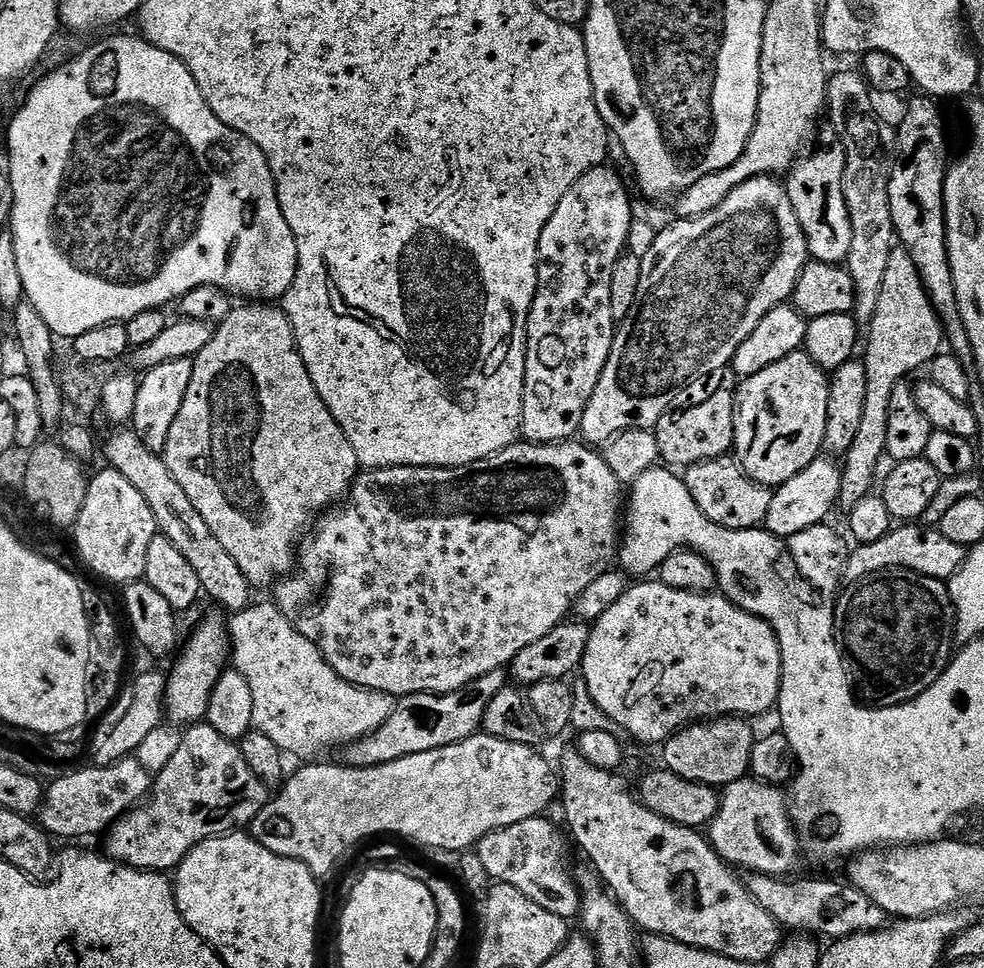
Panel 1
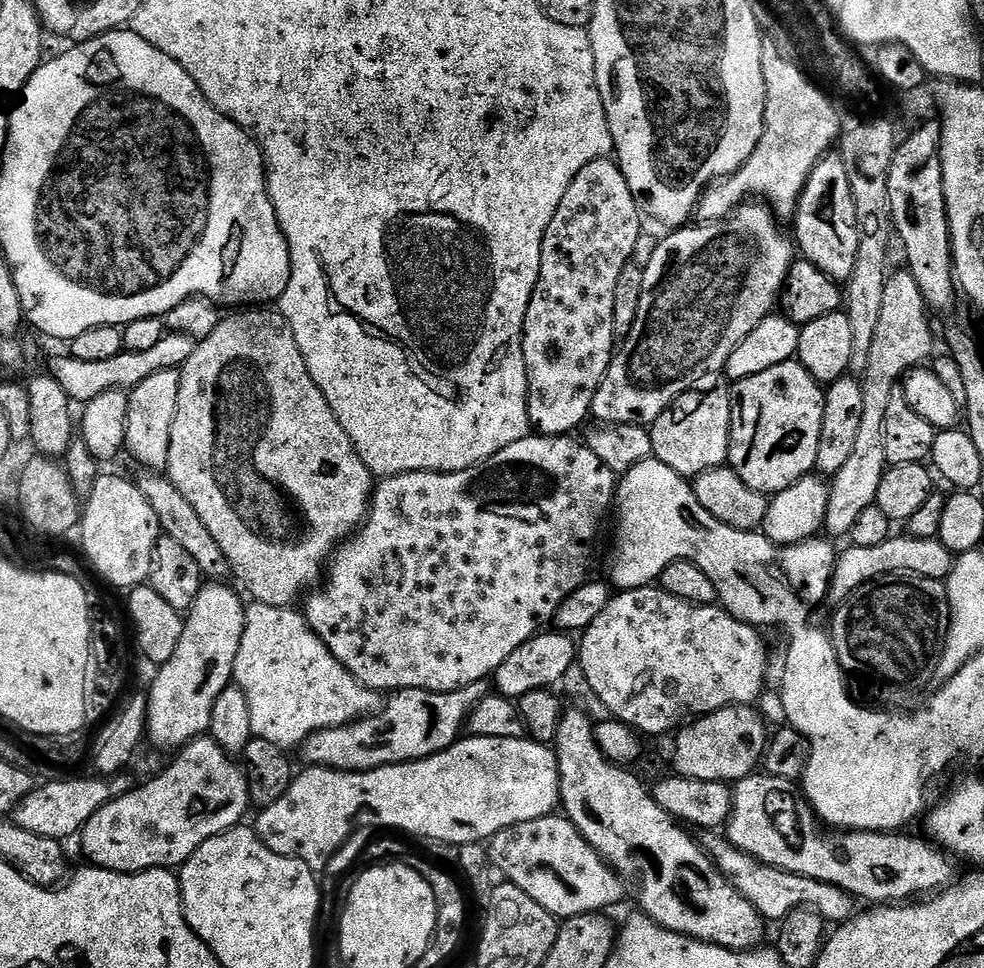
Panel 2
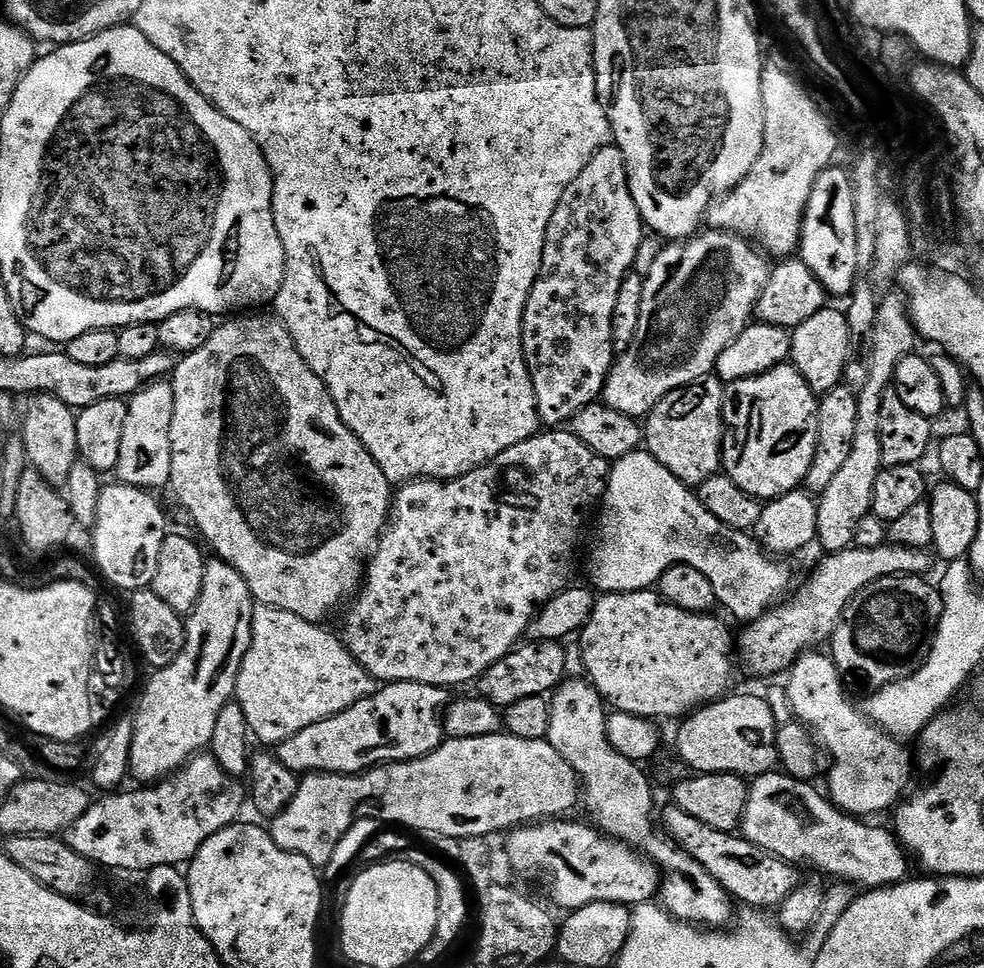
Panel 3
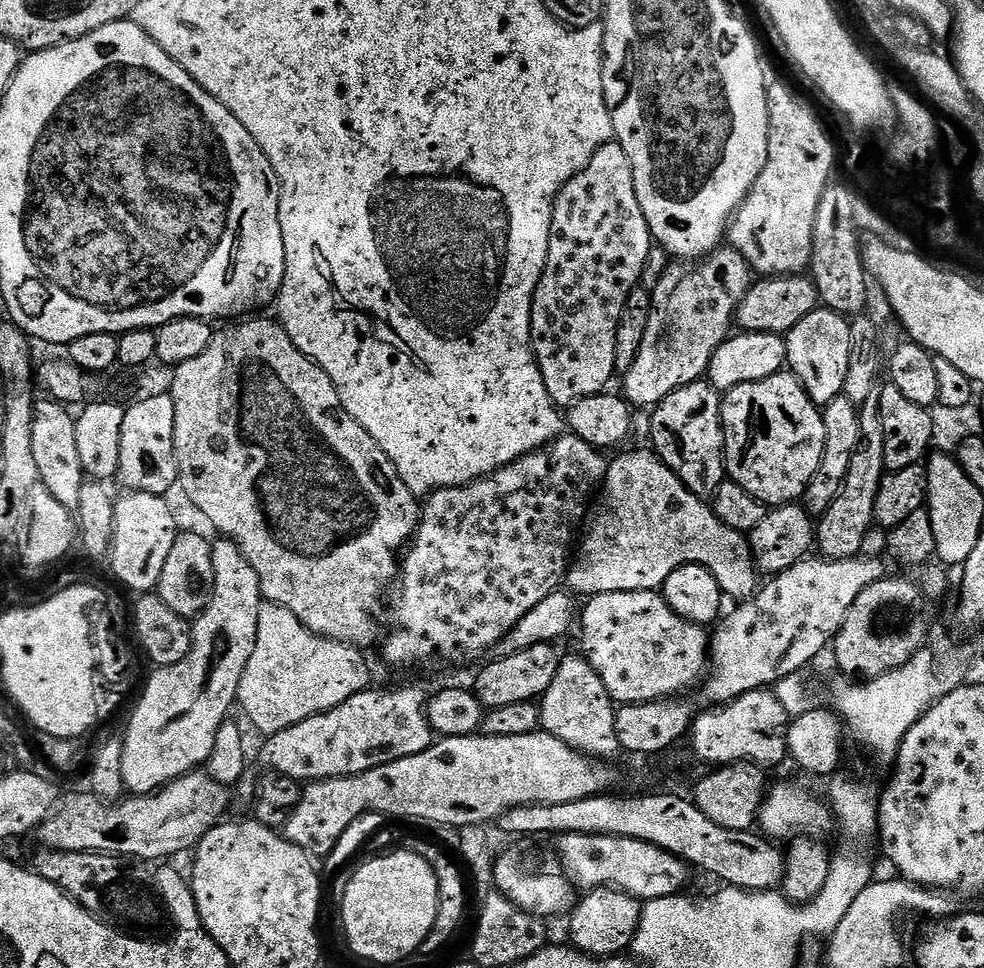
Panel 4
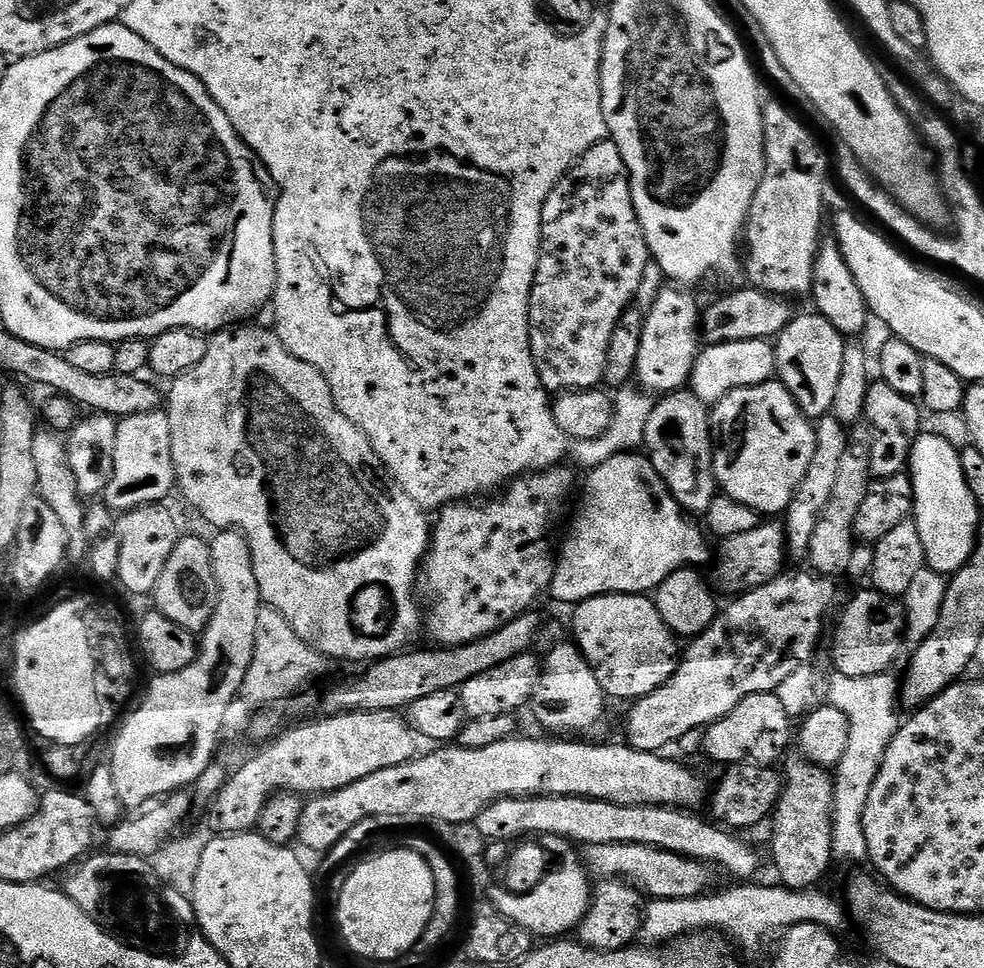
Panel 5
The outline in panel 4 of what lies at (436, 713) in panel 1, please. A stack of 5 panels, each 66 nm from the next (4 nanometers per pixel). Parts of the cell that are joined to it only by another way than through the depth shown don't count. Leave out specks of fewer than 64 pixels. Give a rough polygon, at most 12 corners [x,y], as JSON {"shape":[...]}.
{"shape":[[422,689],[354,694],[263,742],[299,782],[432,747]]}

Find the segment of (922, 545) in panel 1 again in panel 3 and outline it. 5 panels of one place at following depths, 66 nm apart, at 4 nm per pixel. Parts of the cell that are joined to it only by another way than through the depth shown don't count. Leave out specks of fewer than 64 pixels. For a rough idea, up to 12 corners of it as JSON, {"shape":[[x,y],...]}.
{"shape":[[891,543],[825,555],[808,584],[745,623],[738,656],[787,673],[831,641],[859,592],[924,576],[933,557]]}

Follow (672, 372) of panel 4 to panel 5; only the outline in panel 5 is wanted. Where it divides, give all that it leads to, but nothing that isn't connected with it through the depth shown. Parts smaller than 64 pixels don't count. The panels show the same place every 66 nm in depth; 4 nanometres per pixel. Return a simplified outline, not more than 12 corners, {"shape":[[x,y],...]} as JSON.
{"shape":[[666,286],[644,316],[635,379],[679,392],[702,347],[702,308]]}

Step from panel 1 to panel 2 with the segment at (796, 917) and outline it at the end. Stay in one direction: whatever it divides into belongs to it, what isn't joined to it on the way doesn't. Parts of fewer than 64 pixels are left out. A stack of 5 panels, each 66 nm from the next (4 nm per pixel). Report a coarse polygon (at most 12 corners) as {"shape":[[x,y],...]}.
{"shape":[[712,830],[702,847],[760,911],[798,908],[832,926],[857,915],[846,890],[770,866]]}

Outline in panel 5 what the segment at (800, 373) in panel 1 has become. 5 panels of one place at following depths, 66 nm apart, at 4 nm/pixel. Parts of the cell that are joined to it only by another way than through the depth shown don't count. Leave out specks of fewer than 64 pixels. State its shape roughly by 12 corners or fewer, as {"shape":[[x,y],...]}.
{"shape":[[773,378],[710,415],[719,491],[787,512],[816,449]]}

